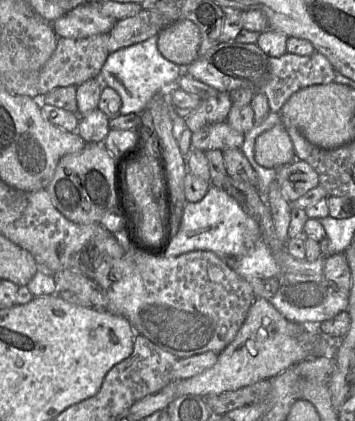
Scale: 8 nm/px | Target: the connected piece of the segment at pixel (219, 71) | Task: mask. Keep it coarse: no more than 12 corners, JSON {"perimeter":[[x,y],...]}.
{"perimeter":[[219,42],[186,68],[219,92],[248,88],[280,113],[300,89],[334,82],[318,51],[272,57]]}

